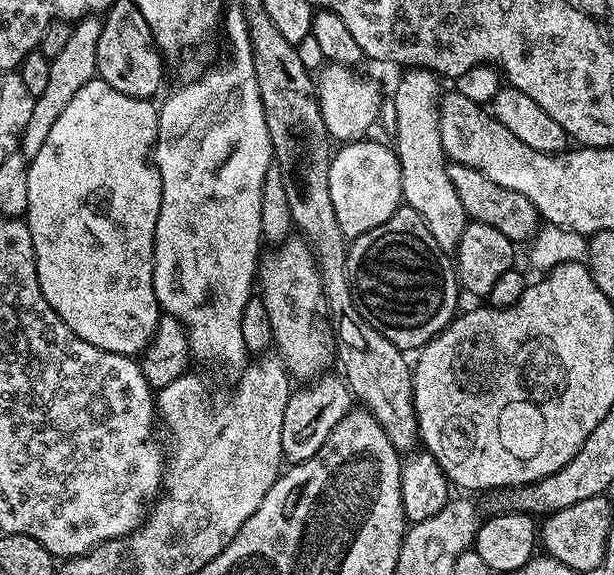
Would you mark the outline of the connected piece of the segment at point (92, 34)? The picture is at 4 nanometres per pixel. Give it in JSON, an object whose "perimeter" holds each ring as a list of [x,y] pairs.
{"perimeter":[[[97,16],[82,18],[72,27],[67,44],[60,53],[51,60],[51,73],[47,75],[47,89],[43,96],[34,98],[31,108],[31,120],[27,120],[27,128],[23,128],[19,152],[26,159],[39,153],[47,141],[47,135],[55,125],[55,120],[67,108],[67,104],[75,97],[75,92],[83,88],[92,78],[97,77],[97,53],[99,52],[99,32],[102,19]]]}

